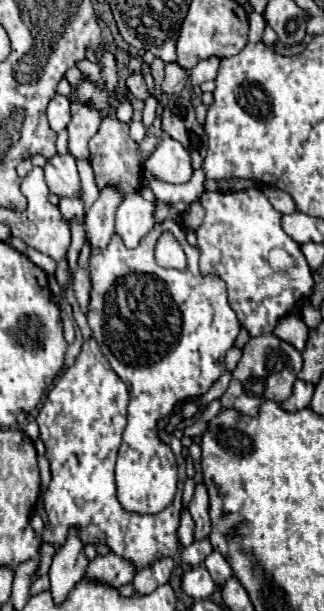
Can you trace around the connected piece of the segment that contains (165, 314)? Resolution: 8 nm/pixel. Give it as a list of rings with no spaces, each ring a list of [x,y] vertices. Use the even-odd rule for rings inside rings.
[[[170,220],[154,226],[154,230],[134,250],[126,248],[122,240],[114,234],[106,250],[92,252],[90,276],[92,276],[92,292],[90,292],[88,324],[92,328],[92,336],[96,342],[100,342],[102,354],[106,356],[112,370],[120,376],[120,380],[128,386],[130,392],[128,424],[124,430],[124,440],[116,462],[118,500],[128,512],[156,514],[164,510],[174,500],[176,494],[176,458],[170,447],[158,440],[158,428],[156,428],[158,420],[172,414],[174,408],[186,398],[206,394],[210,386],[224,374],[224,356],[232,348],[240,332],[240,324],[234,310],[228,306],[224,282],[218,280],[216,276],[200,274],[198,250],[188,246],[184,230]],[[166,230],[172,232],[172,236],[186,252],[188,268],[184,272],[162,268],[154,260],[156,242]]]

